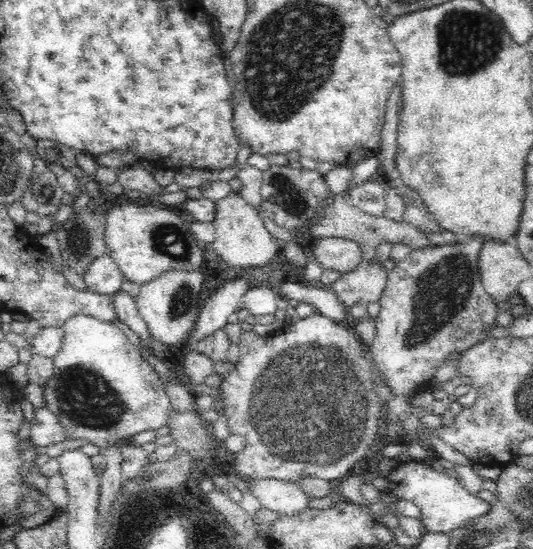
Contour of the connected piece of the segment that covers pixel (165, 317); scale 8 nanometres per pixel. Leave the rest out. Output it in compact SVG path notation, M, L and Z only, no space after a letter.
M173 269L142 285L140 294L135 297L136 304L154 340L166 346L184 344L188 331L193 327L200 312L198 299L204 280L200 269L196 271Z

